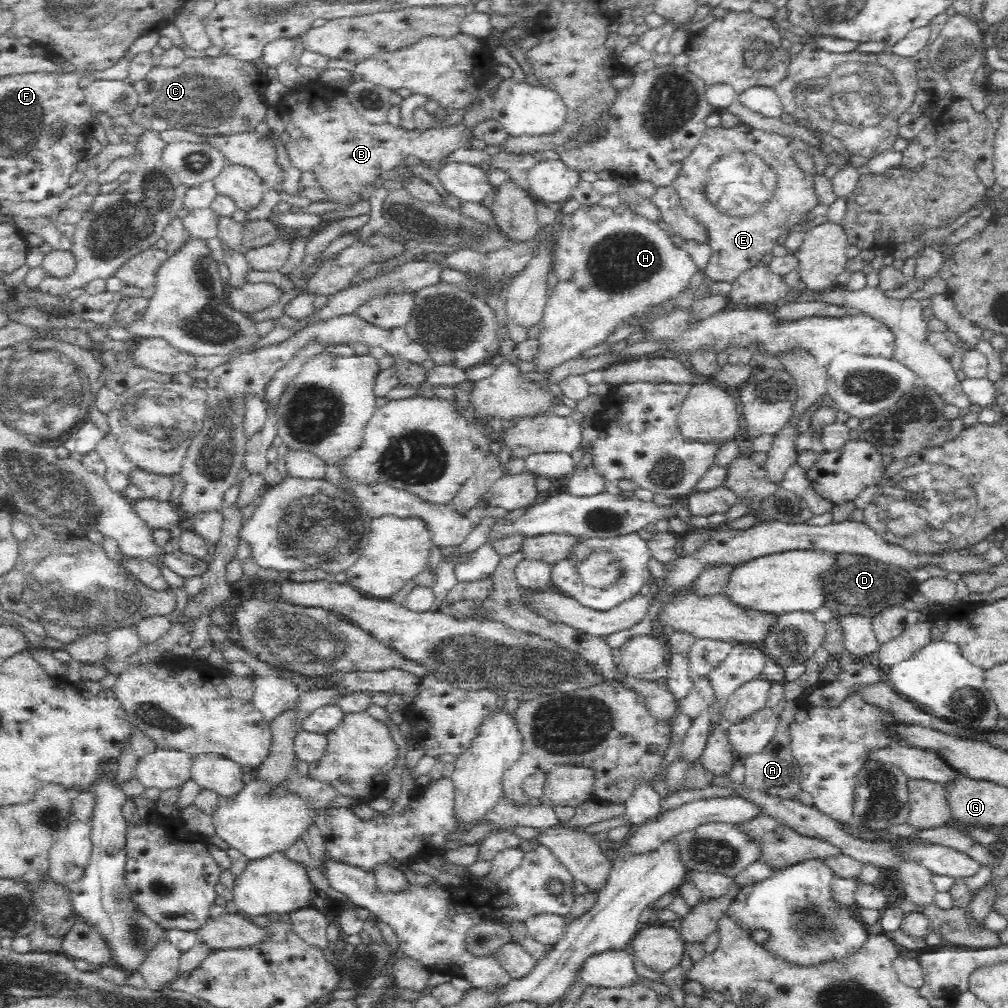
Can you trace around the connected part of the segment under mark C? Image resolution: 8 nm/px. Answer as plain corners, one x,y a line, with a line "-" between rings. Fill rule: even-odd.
222,54
220,57
188,57
182,64
177,67
166,68
164,65
154,66
153,69
142,79
138,80
135,83
131,84
134,87
134,91
136,91
136,95
138,95
138,100
136,106
134,106
131,117
134,123
139,124
144,129
148,129
149,131
162,131
169,128
177,128
177,129
189,129
189,131
193,131
199,135
213,135
218,132
228,133
230,131
242,131
242,130
255,130
256,124
260,122
260,120
265,118
267,114
267,106
265,106
264,102
259,102
260,100
260,90
261,85
266,82
265,77
259,74
255,69
252,63
238,60
236,57
232,55
224,55

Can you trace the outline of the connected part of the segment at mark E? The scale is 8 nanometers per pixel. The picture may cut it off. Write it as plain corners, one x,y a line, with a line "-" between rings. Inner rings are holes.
734,121
734,128
724,128
724,124
716,128
707,127
700,142
685,158
672,185
686,212
708,229
708,243
712,252
705,271
714,282
732,283
743,272
758,266
762,257
776,246
776,236
797,226
803,215
818,203
814,180
808,180
808,176
794,165
788,154
797,145
799,142
791,137
778,138
776,133
756,130
744,122
-
734,152
758,157
774,173
774,184
768,200
754,212
730,214
729,210
720,208
707,195
706,187
713,166

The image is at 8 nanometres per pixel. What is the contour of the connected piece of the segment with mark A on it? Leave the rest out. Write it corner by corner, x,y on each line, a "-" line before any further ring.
788,701
778,716
774,738
760,752
739,758
746,768
744,784
748,788
780,796
784,799
796,799
799,790
801,790
802,774
796,764
797,760
793,758
793,752
791,751
789,726
795,719
798,709
796,701

